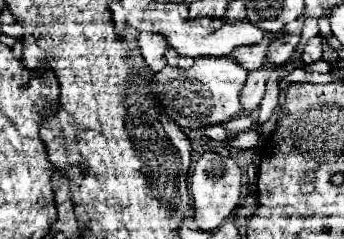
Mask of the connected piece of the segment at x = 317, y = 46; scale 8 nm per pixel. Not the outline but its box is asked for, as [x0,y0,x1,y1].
[301,36,321,64]

